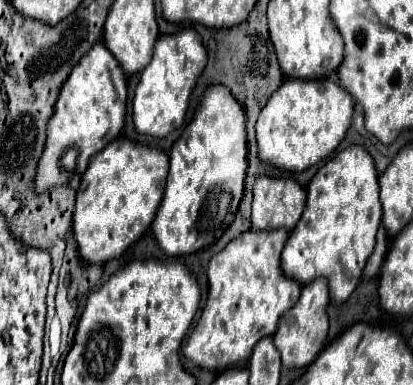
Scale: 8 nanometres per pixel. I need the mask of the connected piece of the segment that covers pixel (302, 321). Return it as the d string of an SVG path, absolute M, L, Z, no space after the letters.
M319 277L307 285L303 285L301 289L301 297L295 303L293 309L289 309L281 323L277 333L273 335L273 343L281 355L281 363L287 369L295 369L295 367L307 367L317 353L323 349L325 337L327 337L327 305L329 305L329 287L327 287L327 279Z

